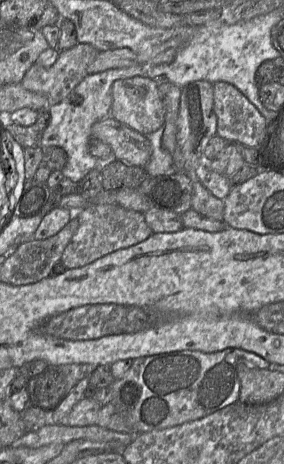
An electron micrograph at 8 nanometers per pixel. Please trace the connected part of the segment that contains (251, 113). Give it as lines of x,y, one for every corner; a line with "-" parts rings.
226,82
213,84
213,110
217,118
216,135
228,142
246,146
257,145
264,133
266,119
258,109
235,86

